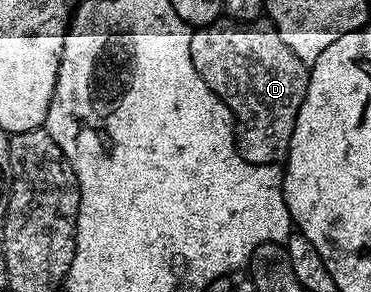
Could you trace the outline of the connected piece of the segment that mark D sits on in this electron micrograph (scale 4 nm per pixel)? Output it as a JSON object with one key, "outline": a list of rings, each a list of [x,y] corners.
{"outline":[[[217,22],[197,28],[188,37],[190,42],[190,58],[194,62],[194,70],[226,102],[232,115],[232,123],[236,125],[236,149],[240,157],[251,164],[280,164],[287,157],[290,138],[294,134],[294,122],[298,118],[298,110],[302,106],[302,98],[306,98],[309,65],[304,64],[282,42],[282,34],[271,26],[245,26],[235,22]]]}

